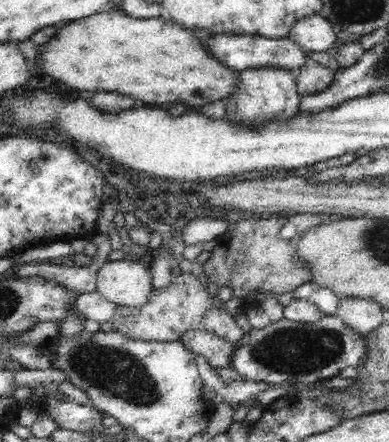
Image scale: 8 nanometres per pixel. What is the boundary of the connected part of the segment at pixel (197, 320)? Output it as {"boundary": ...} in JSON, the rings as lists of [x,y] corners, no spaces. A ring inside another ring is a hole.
{"boundary":[[[183,274],[173,276],[166,288],[151,291],[149,301],[143,307],[118,307],[112,317],[113,330],[133,339],[143,341],[172,342],[192,329],[205,330],[201,319],[207,309],[223,307],[225,301],[213,300],[207,294],[207,283],[197,276]]]}

